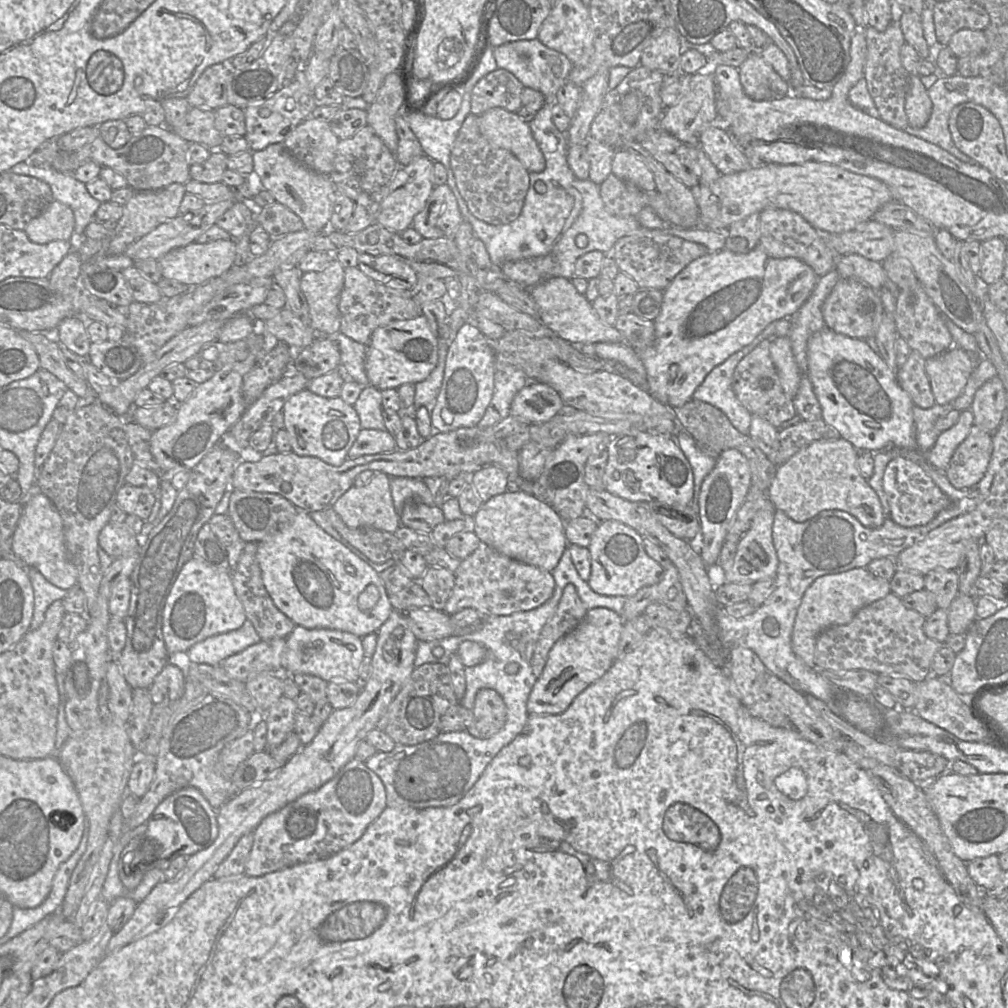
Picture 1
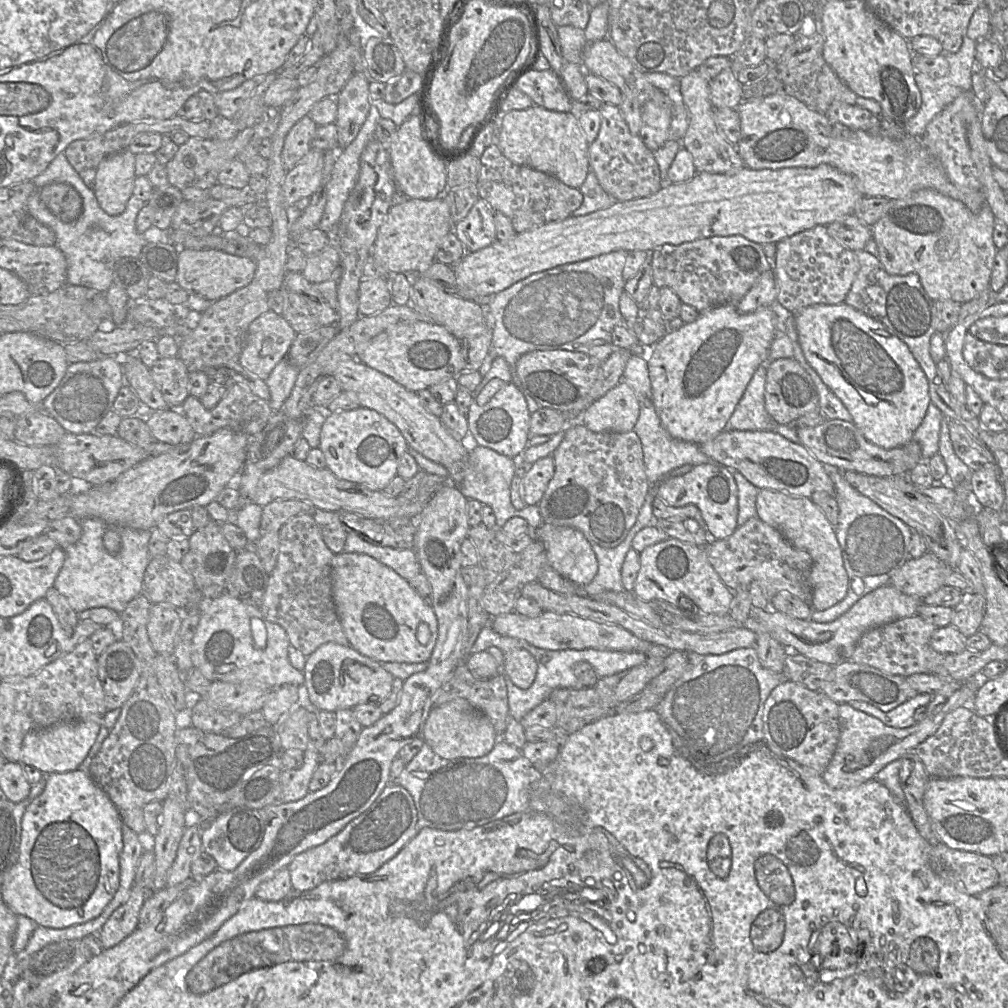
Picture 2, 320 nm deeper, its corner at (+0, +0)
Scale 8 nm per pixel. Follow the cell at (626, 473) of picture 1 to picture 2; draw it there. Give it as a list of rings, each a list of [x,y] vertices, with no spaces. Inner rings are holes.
[[[717,463],[684,465],[656,484],[656,497],[674,507],[696,506],[705,521],[707,533],[717,540],[731,536],[738,528],[738,488],[726,467]]]

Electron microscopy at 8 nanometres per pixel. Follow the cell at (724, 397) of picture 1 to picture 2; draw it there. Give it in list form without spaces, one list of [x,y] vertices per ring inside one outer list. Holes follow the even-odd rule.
[[[766,364],[753,374],[745,392],[727,422],[726,429],[775,432],[775,424],[765,409]]]

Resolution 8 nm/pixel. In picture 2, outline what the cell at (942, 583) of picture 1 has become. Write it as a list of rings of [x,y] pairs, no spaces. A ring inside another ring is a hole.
[[[972,590],[963,591],[961,602],[953,608],[951,625],[965,637],[979,632],[985,613],[985,597]]]

